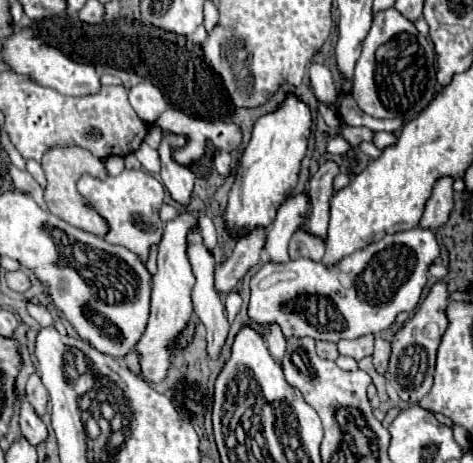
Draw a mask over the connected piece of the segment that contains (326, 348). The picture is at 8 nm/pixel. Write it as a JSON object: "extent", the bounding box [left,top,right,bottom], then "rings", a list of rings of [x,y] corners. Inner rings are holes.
{"extent":[317,342,339,360],"rings":[[[317,342],[317,354],[321,358],[327,358],[327,360],[337,360],[339,352],[337,352],[337,344],[335,342]]]}

